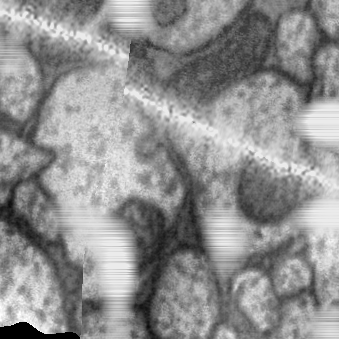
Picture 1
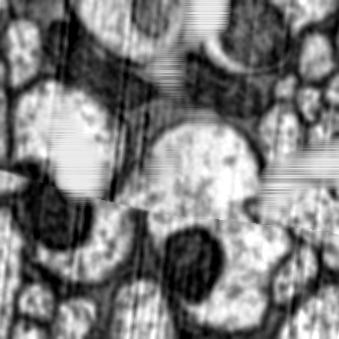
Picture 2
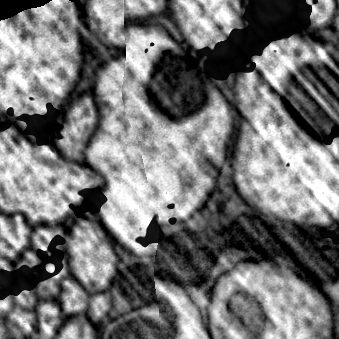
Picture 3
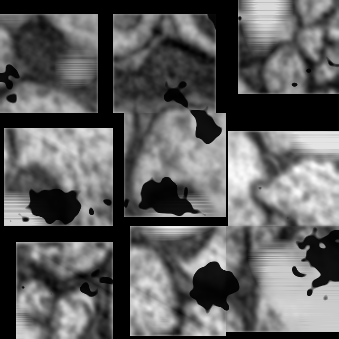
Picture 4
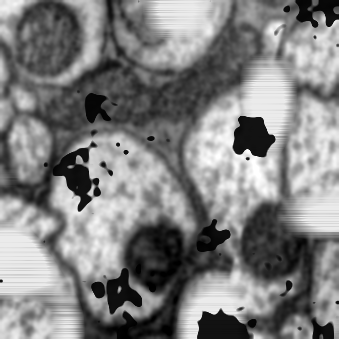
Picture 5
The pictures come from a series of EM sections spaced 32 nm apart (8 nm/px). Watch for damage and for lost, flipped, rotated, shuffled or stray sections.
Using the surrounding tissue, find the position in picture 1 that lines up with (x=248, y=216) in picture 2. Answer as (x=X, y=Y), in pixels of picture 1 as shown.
(x=51, y=163)

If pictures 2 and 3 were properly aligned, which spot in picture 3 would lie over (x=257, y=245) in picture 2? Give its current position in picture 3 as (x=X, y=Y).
(x=120, y=147)

